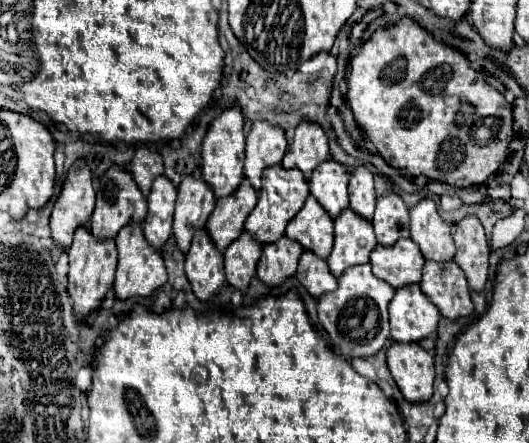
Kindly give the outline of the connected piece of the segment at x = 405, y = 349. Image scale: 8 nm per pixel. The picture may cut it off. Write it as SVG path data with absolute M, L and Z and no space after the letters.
M392 344L388 368L402 396L412 404L428 402L434 394L434 358L418 344Z

